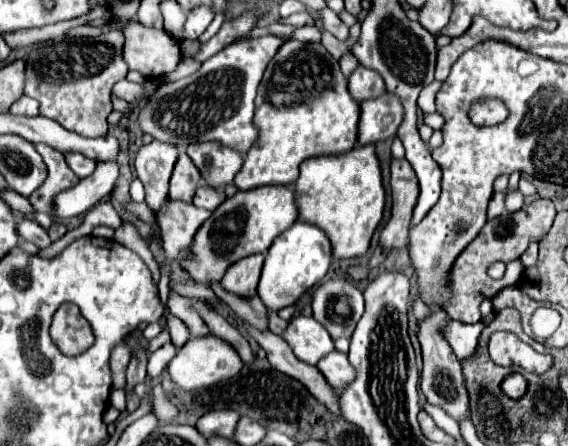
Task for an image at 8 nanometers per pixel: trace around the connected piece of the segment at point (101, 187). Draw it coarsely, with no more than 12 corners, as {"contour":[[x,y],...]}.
{"contour":[[100,161],[56,195],[56,219],[88,213],[112,193],[120,167]]}

